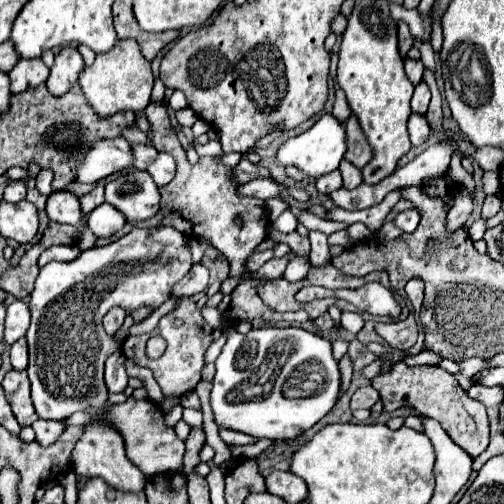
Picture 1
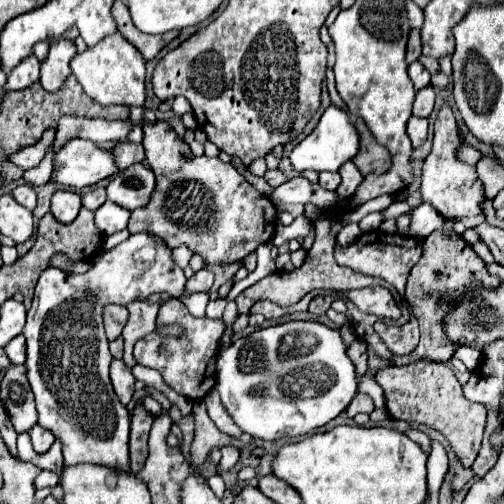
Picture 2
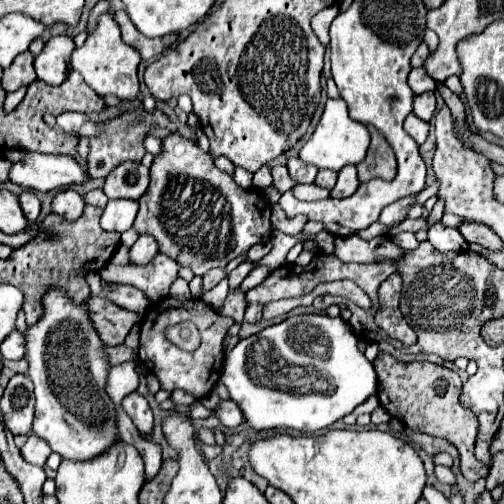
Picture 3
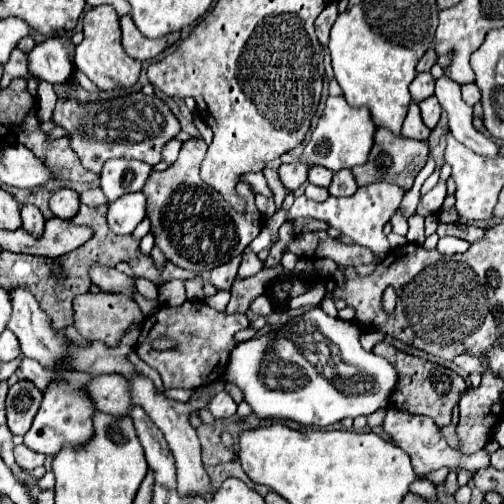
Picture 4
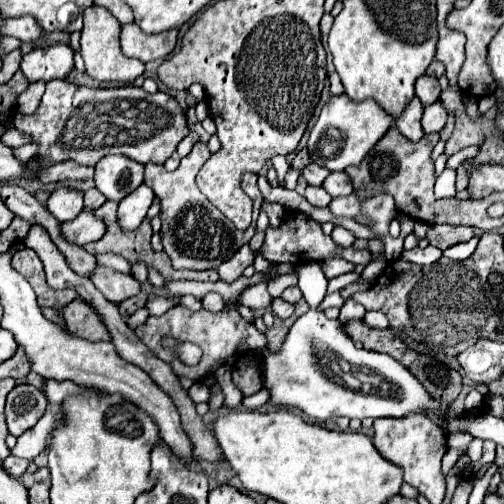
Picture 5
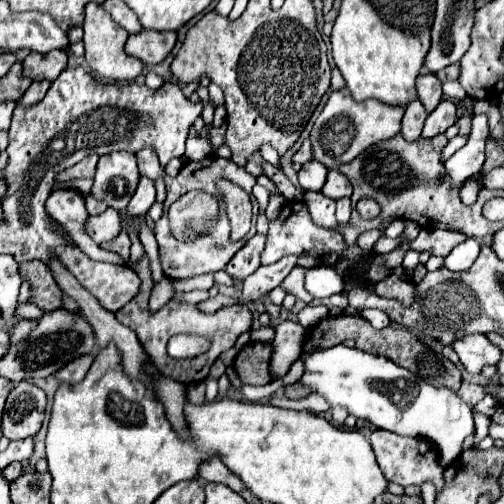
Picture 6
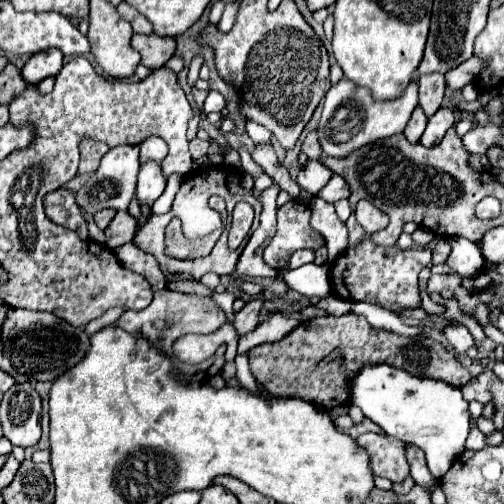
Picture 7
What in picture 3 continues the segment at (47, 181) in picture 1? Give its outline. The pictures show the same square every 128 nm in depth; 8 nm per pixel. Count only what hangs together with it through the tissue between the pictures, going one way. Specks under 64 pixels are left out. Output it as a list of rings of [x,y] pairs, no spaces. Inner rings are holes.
[[[65,112],[56,117],[56,123],[66,133],[79,137],[81,126],[90,120],[84,113]]]

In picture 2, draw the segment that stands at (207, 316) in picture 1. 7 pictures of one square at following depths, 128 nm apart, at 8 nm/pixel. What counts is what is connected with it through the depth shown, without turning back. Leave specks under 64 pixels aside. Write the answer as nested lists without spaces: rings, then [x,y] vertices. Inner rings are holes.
[[[138,232],[132,234],[126,242],[118,244],[114,250],[104,252],[100,260],[96,260],[86,274],[66,274],[60,268],[52,266],[38,280],[34,302],[28,312],[26,326],[22,330],[28,346],[26,368],[28,368],[28,380],[32,392],[36,396],[36,410],[40,414],[38,424],[50,430],[56,436],[56,440],[60,440],[66,466],[100,464],[114,470],[130,472],[130,464],[128,464],[130,412],[120,404],[110,384],[108,370],[110,370],[112,354],[108,350],[108,340],[104,336],[102,308],[106,304],[128,304],[132,300],[146,298],[156,292],[168,292],[176,300],[184,302],[192,316],[204,317],[209,302],[208,294],[186,294],[184,270],[176,266],[170,256],[172,250],[164,244],[164,240],[148,232]]]

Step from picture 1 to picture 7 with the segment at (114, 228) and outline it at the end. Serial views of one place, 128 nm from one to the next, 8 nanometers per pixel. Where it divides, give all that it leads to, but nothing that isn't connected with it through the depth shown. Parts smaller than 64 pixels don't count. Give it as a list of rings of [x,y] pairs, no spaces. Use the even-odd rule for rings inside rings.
[[[152,160],[142,164],[138,174],[138,188],[136,188],[136,198],[140,200],[140,204],[152,206],[154,200],[164,192],[164,188],[166,188],[166,178],[162,174],[160,164]]]

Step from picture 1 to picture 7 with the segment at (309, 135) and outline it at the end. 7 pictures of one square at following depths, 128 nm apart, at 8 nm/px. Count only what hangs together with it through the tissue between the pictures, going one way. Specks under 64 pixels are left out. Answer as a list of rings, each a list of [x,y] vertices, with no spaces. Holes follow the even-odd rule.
[[[342,78],[324,96],[322,120],[318,126],[322,152],[332,154],[336,158],[344,158],[368,142],[400,134],[404,130],[404,126],[408,124],[410,114],[414,112],[416,106],[418,106],[418,82],[416,80],[412,80],[406,86],[406,90],[402,92],[400,98],[378,102],[372,98],[368,88],[360,88],[352,80]]]

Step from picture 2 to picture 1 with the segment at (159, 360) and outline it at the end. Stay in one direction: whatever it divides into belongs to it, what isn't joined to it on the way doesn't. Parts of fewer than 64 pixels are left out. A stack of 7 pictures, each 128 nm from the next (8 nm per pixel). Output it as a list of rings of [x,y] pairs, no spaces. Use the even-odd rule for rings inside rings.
[[[182,298],[174,310],[170,310],[166,316],[162,316],[162,320],[158,322],[158,326],[150,332],[150,334],[140,334],[140,336],[128,336],[122,342],[122,352],[126,358],[134,360],[136,364],[150,368],[156,382],[160,384],[162,392],[166,398],[170,396],[184,396],[186,392],[194,390],[196,384],[202,378],[202,368],[204,368],[204,352],[206,348],[212,344],[212,328],[204,322],[202,314],[196,308],[196,302],[192,298]],[[152,336],[162,336],[166,340],[166,352],[158,358],[152,360],[146,356],[146,342]]]

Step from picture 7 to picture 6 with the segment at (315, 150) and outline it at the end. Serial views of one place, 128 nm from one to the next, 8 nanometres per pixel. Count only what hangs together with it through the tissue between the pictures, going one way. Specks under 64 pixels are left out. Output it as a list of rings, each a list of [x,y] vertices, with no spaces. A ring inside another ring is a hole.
[[[306,138],[300,146],[300,150],[294,154],[294,164],[304,164],[308,160],[312,160],[312,146],[310,146],[310,140]]]

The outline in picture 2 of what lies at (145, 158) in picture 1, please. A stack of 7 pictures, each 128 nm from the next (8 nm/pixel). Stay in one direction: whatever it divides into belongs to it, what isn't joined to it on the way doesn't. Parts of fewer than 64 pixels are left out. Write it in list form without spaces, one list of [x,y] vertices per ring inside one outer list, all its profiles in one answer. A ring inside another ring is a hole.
[[[118,144],[112,150],[112,156],[114,156],[118,170],[124,170],[124,168],[136,164],[136,162],[144,162],[142,144]]]

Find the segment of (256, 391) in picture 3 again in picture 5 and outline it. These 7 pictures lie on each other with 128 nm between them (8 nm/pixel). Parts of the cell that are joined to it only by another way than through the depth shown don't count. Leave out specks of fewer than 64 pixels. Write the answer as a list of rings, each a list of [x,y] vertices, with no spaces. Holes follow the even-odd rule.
[[[308,262],[308,264],[298,266],[296,270],[298,270],[297,286],[300,288],[303,298],[311,305],[310,310],[294,322],[280,352],[270,352],[268,348],[256,352],[260,356],[260,364],[264,370],[264,386],[270,390],[270,400],[274,404],[300,408],[302,412],[306,412],[310,418],[316,418],[316,420],[328,420],[328,418],[338,418],[338,416],[358,418],[358,420],[364,420],[364,418],[376,420],[376,418],[404,418],[408,414],[442,412],[440,400],[432,398],[424,390],[424,386],[410,374],[408,368],[404,368],[400,362],[396,362],[388,354],[356,348],[354,342],[342,332],[340,322],[328,320],[324,314],[318,312],[317,308],[325,298],[328,286],[328,278],[318,268],[318,264]]]

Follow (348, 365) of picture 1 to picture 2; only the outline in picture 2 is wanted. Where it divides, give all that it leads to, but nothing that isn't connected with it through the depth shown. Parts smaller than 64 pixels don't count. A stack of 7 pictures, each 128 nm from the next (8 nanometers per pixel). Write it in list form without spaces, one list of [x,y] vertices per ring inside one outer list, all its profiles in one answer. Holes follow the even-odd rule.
[[[356,338],[356,340],[348,346],[348,356],[350,356],[350,360],[354,362],[358,376],[364,376],[364,372],[368,370],[368,364],[366,364],[366,360],[368,360],[368,346],[366,346],[360,338]]]

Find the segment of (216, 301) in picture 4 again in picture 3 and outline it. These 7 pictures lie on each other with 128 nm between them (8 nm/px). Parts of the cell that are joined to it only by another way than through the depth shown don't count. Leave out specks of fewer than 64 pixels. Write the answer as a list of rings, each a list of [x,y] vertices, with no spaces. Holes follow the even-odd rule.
[[[246,260],[246,262],[242,262],[236,270],[232,270],[232,272],[228,274],[228,284],[230,284],[230,288],[232,288],[232,290],[238,288],[238,286],[242,284],[242,280],[250,274],[250,270],[256,268],[256,266],[260,266],[260,260],[258,260],[258,262],[248,262],[248,260]]]

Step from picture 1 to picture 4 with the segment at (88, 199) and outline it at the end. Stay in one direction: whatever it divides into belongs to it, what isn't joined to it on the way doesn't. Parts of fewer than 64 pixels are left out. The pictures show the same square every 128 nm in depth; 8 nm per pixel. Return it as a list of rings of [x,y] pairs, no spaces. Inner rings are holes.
[[[90,188],[90,190],[84,190],[84,192],[80,194],[80,198],[82,198],[82,204],[86,204],[86,206],[96,206],[96,208],[108,202],[108,200],[106,200],[106,196],[102,194],[102,190],[100,190],[100,188]]]

